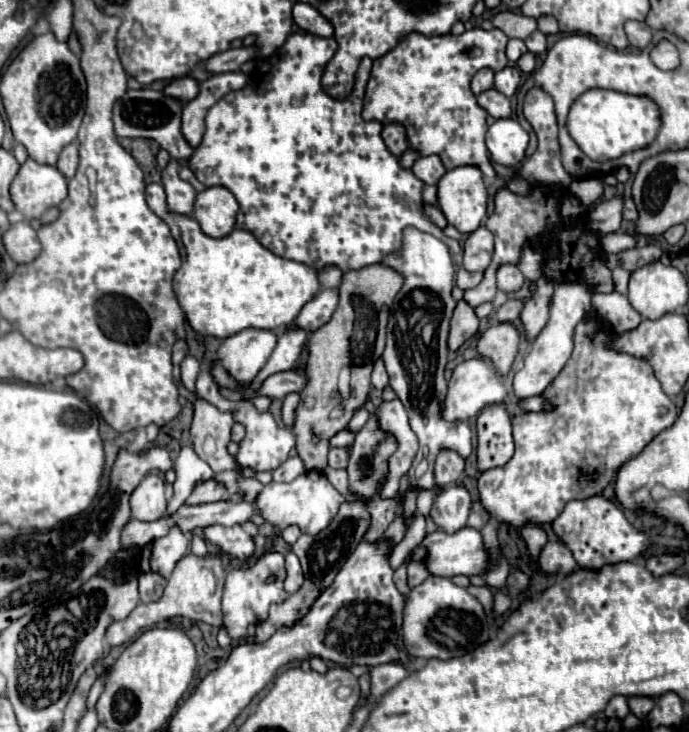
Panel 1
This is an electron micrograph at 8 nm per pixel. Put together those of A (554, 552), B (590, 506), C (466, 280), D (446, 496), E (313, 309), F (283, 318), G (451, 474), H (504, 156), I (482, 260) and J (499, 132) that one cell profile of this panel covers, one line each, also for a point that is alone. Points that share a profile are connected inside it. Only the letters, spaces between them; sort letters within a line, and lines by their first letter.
A
B
C
D
E
F
G
H J
I

